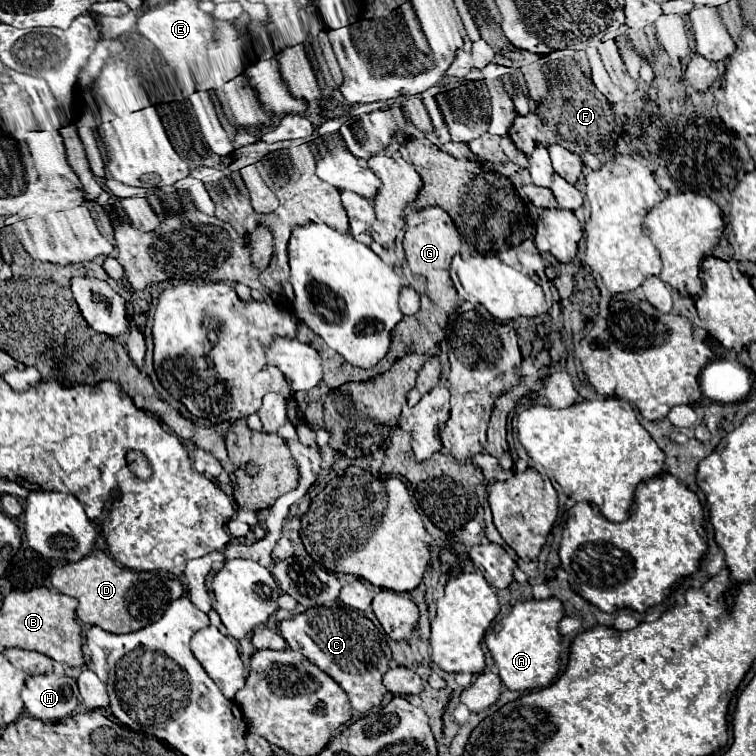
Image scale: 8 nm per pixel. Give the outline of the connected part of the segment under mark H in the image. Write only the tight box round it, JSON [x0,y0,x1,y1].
[21,673,77,721]

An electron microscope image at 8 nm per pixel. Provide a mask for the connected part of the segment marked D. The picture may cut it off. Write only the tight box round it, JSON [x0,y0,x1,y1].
[51,551,183,633]

